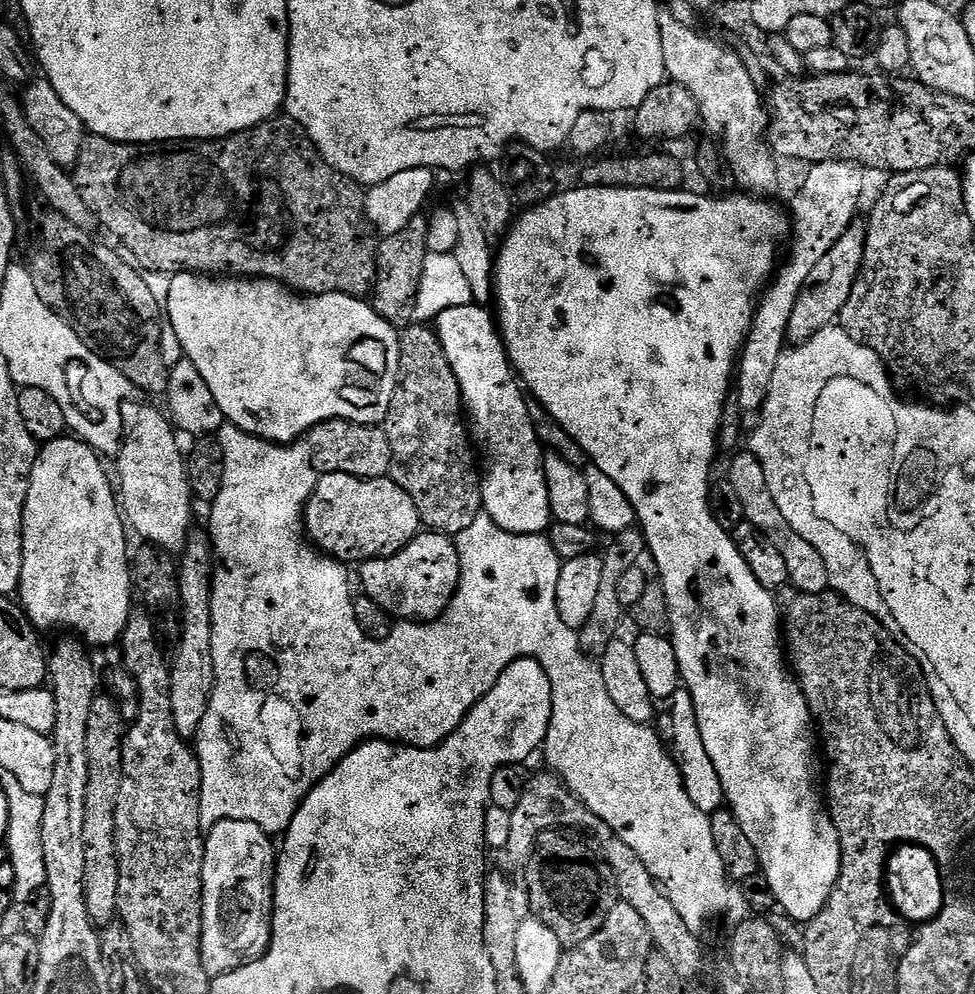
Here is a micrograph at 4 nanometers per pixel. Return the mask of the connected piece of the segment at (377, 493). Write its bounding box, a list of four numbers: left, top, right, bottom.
[304,472,422,566]

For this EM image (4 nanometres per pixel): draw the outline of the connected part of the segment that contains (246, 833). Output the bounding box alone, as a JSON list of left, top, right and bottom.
[202,820,278,978]

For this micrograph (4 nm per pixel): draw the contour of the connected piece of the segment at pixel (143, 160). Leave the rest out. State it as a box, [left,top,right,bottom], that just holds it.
[74,114,378,298]

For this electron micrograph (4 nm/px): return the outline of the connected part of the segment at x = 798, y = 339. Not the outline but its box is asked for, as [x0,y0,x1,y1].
[787,226,865,346]

